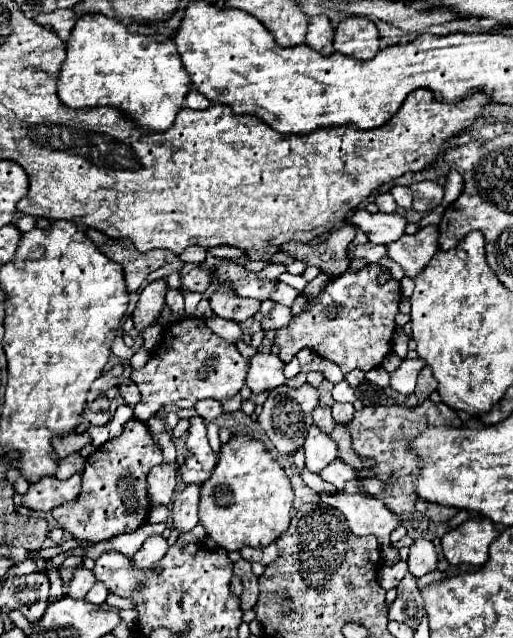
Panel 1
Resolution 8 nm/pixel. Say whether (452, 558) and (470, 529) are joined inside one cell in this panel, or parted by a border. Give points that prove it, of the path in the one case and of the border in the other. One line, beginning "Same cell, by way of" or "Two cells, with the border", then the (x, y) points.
Same cell, by way of (460, 543)

